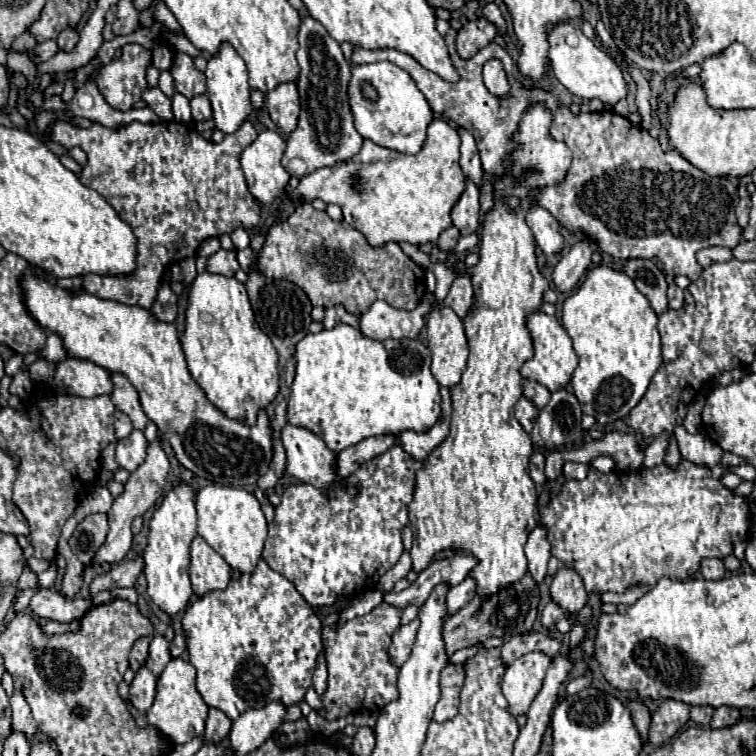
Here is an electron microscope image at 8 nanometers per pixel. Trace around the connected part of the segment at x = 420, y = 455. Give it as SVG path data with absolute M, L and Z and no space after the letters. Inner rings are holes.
M440 388L442 394L442 416L430 432L418 434L418 432L402 432L398 438L398 444L416 460L426 460L434 448L438 448L446 436L450 434L450 416L452 416L452 398L448 388Z

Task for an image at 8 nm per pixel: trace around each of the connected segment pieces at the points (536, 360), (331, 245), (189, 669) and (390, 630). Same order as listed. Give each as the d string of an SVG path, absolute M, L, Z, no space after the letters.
M542 310L532 312L528 316L526 326L528 326L528 332L530 332L532 342L534 342L534 356L522 364L522 368L520 368L522 378L540 382L550 392L556 392L558 388L564 388L570 382L570 376L572 376L574 368L578 366L578 356L574 356L570 336L566 336L566 330L562 328L562 324L554 316L548 316Z
M302 202L286 222L276 224L268 230L266 244L260 250L260 258L258 258L256 266L267 278L288 280L288 282L294 282L296 286L300 286L306 292L306 296L310 298L312 306L322 306L322 308L344 306L346 312L356 314L356 316L364 314L376 300L384 300L398 310L414 310L426 292L424 270L414 262L414 272L412 272L412 260L400 250L398 244L386 244L382 248L372 248L362 232L358 232L344 220L336 222L326 212L314 210L312 204L308 204L308 202Z
M182 658L170 660L170 664L164 668L162 676L158 678L156 700L150 708L150 712L146 714L146 718L172 744L186 744L204 732L204 724L208 718L208 706L196 690L196 670L190 662L186 662Z
M382 602L366 616L322 628L322 644L328 666L328 690L322 696L324 712L320 712L324 718L346 718L362 708L380 712L386 704L398 700L398 668L390 664L386 650L392 634L400 628L400 614L400 608Z

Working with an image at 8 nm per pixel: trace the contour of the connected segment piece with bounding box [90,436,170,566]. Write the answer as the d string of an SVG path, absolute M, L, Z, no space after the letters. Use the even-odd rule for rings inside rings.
M158 436L154 442L148 444L148 456L144 460L144 464L134 470L130 474L130 480L126 482L126 490L122 496L118 496L108 512L108 524L110 524L110 530L108 530L108 538L106 542L98 548L98 552L94 554L92 558L92 566L100 566L104 562L108 564L118 564L122 562L122 558L126 556L126 552L130 550L130 542L132 542L132 532L130 532L130 524L136 516L143 516L144 512L156 504L156 500L162 496L162 490L164 490L164 484L168 480L168 472L170 472L170 462L168 462L168 456L164 452L164 438Z

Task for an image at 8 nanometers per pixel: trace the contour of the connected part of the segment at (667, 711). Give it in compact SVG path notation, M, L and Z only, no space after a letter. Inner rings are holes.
M664 700L660 708L652 714L650 724L650 742L662 746L668 742L682 726L690 720L690 706L678 700Z

